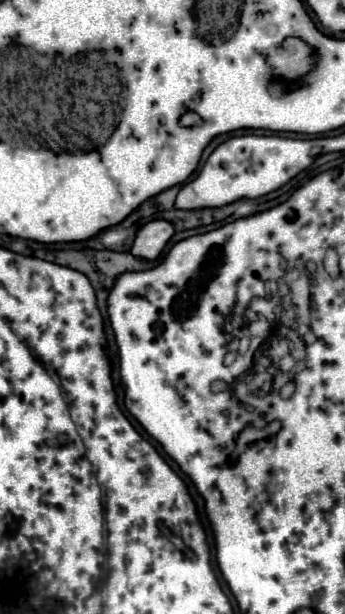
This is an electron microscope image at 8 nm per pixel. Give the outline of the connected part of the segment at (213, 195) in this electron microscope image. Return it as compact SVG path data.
M275 134L228 138L208 156L200 174L178 192L174 207L182 210L218 208L240 198L260 198L270 194L312 164L310 150L314 146L316 140L297 140Z

